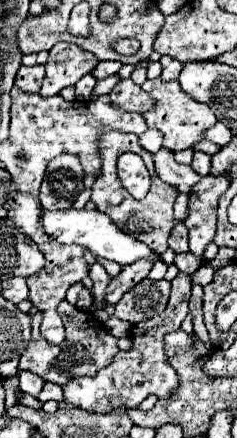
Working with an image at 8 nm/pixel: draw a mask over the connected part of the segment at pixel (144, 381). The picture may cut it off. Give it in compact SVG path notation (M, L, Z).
M180 272L172 280L172 294L162 316L134 324L130 330L132 348L120 350L114 356L114 362L102 368L94 378L86 376L86 378L74 378L72 382L68 382L64 386L64 402L76 408L96 412L96 414L108 414L110 410L116 410L116 408L138 408L138 404L150 394L158 398L170 398L170 394L178 390L178 374L166 358L164 336L170 330L178 330L182 320L188 316L190 288L192 288L192 274Z

